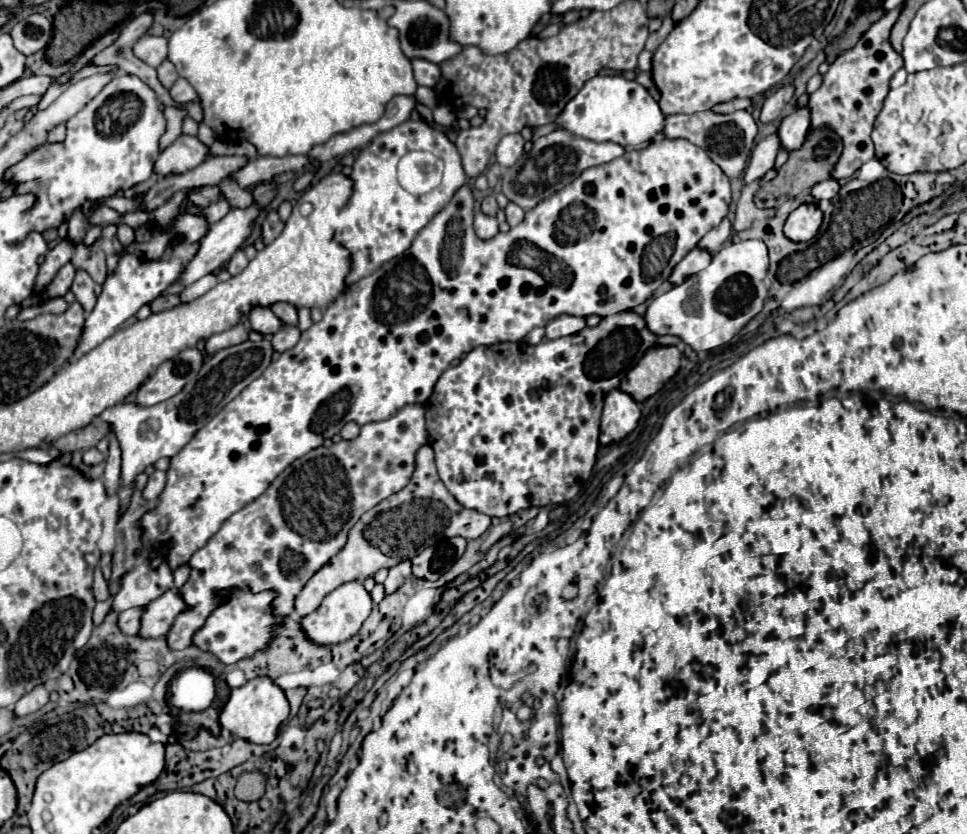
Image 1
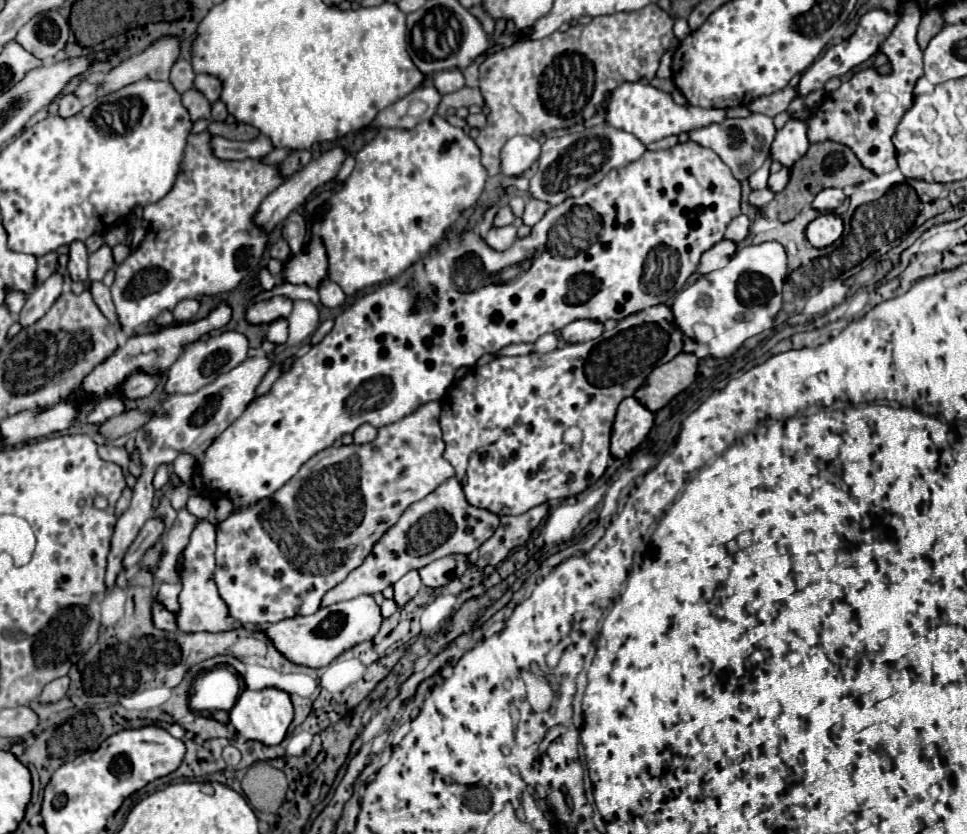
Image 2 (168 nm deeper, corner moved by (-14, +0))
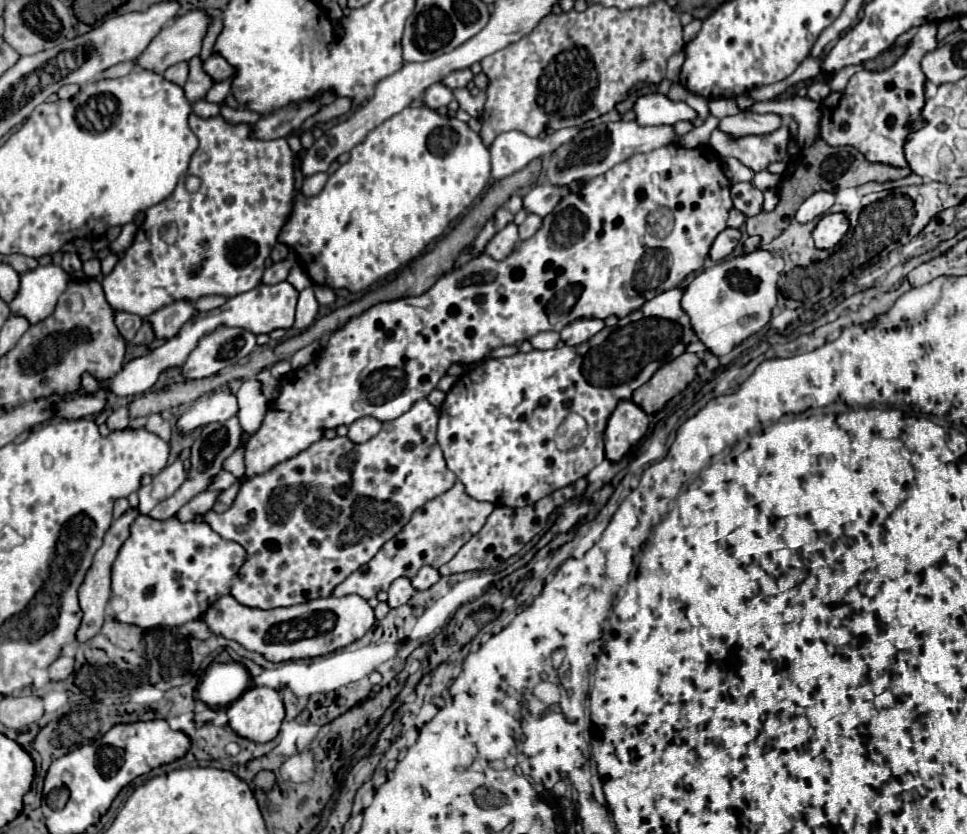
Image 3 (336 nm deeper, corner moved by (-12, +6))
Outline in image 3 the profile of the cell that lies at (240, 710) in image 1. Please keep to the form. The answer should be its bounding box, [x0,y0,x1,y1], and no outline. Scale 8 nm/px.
[227,686,285,742]

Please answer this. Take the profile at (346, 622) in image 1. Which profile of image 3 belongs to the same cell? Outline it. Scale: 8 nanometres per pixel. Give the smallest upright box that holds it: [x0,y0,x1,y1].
[203,596,375,662]

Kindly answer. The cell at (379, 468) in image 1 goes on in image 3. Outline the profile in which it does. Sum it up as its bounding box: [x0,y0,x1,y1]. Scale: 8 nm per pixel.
[203,400,457,610]

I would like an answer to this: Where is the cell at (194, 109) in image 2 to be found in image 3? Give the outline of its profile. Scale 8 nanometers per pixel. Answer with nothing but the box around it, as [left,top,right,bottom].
[183,56,213,104]

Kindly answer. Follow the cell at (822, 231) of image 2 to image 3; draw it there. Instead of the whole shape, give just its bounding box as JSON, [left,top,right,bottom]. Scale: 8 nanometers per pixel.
[813,214,849,248]

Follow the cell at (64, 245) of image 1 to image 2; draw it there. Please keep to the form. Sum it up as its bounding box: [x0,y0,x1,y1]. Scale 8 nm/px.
[19,272,63,326]

